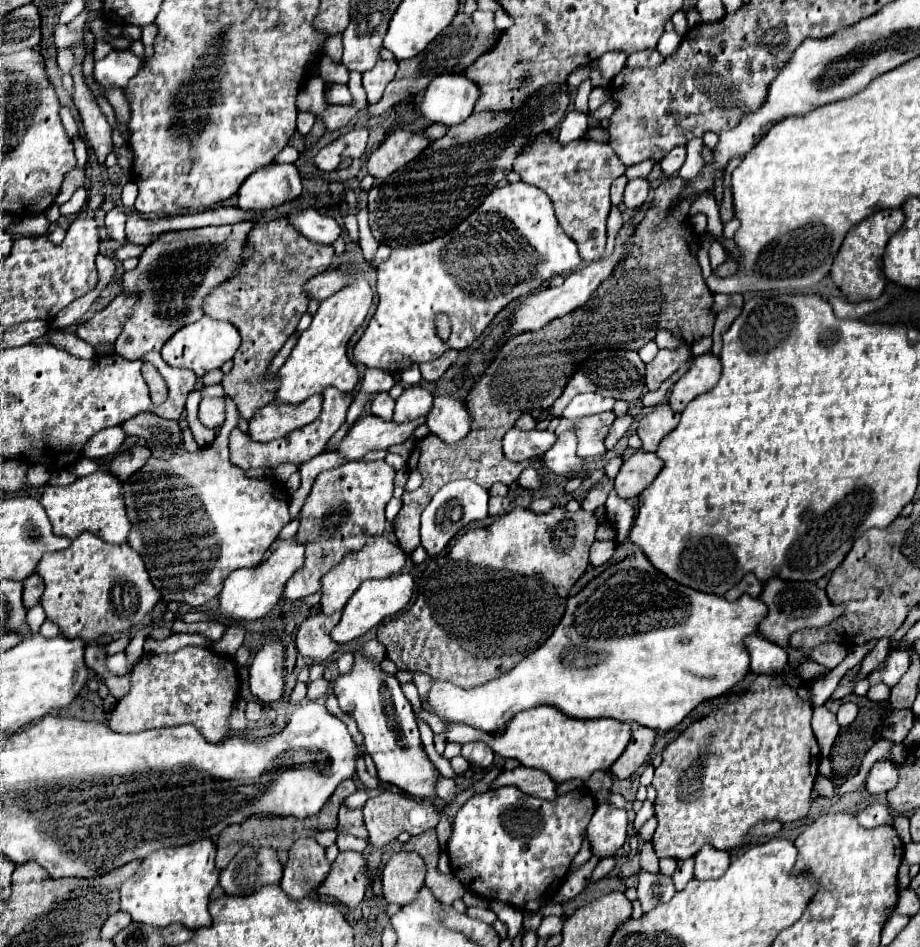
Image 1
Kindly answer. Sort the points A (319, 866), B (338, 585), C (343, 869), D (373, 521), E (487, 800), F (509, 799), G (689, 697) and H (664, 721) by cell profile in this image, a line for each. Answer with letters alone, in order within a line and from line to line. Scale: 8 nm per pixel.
A
B
C
D
E F
G H

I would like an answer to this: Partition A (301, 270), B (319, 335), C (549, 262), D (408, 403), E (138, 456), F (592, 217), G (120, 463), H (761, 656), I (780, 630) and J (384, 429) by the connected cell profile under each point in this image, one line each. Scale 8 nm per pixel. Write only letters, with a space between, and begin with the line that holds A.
A
B
C
D
E G
F
H
I
J

